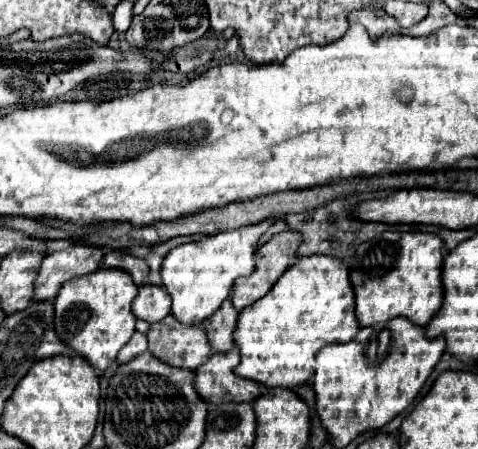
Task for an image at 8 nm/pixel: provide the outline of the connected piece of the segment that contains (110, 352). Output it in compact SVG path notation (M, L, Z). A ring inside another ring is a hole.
M96 270L88 276L72 278L64 284L54 298L54 330L62 344L66 344L72 354L88 360L96 370L106 370L114 360L118 350L134 334L136 316L130 310L138 286L132 284L128 272L120 270Z

